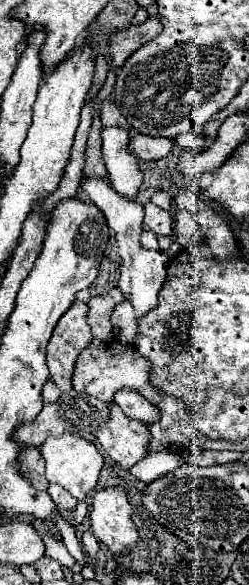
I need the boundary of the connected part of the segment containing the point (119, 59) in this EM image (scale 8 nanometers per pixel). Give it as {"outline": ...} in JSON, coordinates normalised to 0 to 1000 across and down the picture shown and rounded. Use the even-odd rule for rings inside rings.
{"outline":[[[594,31],[586,38],[554,41],[554,44],[522,44],[514,51],[490,55],[458,55],[442,62],[442,96],[450,96],[450,109],[466,116],[482,116],[506,99],[554,85],[554,79],[570,79],[578,72],[610,68],[618,62],[635,62],[635,55],[651,55],[651,41],[635,31]]]}

